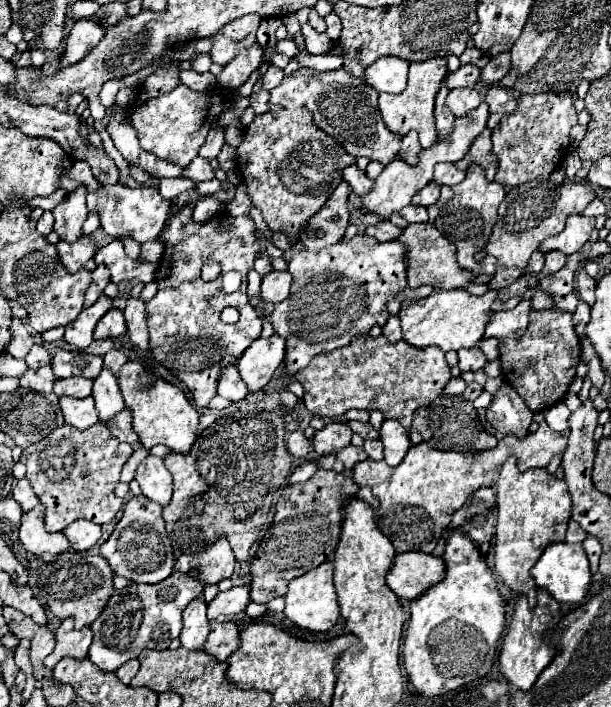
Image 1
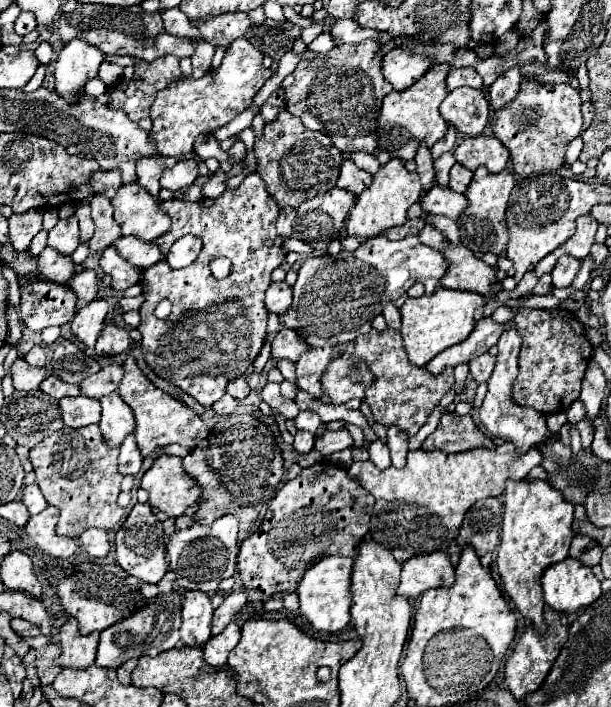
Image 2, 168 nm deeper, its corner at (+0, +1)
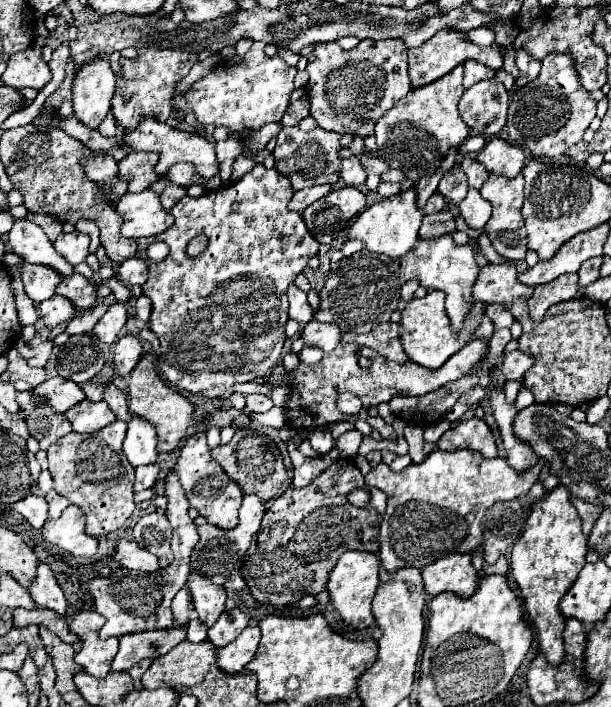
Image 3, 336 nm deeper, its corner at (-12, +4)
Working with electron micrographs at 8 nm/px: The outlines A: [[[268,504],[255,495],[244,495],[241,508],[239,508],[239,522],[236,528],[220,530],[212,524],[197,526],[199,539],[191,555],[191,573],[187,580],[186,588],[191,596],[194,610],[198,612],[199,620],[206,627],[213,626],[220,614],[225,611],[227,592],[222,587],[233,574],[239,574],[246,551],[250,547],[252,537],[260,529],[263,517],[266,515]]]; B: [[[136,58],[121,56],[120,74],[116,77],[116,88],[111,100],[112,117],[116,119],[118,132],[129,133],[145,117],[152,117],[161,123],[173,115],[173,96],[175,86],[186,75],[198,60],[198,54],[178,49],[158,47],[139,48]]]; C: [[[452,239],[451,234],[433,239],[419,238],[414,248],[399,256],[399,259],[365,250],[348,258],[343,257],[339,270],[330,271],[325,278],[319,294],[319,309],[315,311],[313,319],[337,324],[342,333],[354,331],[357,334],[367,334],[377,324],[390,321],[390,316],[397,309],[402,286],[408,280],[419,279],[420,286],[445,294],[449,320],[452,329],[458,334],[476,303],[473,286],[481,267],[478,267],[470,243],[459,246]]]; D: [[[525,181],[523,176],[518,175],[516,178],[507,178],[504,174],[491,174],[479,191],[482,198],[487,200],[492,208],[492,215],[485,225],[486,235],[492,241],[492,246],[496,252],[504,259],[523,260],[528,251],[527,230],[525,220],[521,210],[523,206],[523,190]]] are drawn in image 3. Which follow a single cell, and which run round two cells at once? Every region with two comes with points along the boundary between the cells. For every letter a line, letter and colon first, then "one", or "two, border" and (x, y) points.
A: two, border (191, 571), (195, 570), (208, 577), (214, 583), (221, 585)
B: one
C: one
D: one

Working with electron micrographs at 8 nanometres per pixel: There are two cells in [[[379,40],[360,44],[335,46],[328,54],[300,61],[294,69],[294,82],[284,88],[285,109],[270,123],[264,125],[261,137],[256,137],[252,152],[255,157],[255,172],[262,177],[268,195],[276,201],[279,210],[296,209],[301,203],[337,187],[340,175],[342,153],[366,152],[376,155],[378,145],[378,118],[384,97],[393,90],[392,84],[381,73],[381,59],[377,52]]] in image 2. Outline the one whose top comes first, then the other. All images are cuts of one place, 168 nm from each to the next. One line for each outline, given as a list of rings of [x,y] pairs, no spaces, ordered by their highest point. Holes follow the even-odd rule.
[[[379,40],[364,41],[360,44],[335,46],[328,54],[300,61],[294,69],[294,82],[284,88],[285,108],[300,118],[306,128],[323,132],[335,143],[342,153],[366,152],[376,155],[381,150],[378,145],[378,118],[384,97],[393,90],[392,84],[381,73],[381,59],[377,52],[381,47]]]
[[[288,109],[270,123],[266,123],[261,137],[256,137],[252,152],[255,157],[255,172],[262,177],[268,195],[276,201],[279,210],[296,209],[301,203],[314,199],[317,195],[337,187],[340,175],[342,151],[323,132],[312,131],[305,127],[300,118]]]

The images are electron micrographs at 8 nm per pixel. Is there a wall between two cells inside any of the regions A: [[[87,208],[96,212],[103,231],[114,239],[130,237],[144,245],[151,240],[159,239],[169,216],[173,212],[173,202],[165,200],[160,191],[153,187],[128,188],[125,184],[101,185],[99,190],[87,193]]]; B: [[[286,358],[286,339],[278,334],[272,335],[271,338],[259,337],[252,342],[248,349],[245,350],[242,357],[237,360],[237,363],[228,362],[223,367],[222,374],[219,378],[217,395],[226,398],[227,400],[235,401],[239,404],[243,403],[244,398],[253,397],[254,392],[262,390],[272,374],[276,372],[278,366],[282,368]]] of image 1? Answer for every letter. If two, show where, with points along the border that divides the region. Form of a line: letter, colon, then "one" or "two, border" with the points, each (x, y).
A: one
B: two, border (237, 363), (236, 370), (249, 395)

